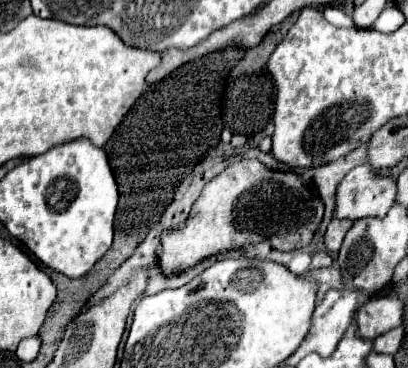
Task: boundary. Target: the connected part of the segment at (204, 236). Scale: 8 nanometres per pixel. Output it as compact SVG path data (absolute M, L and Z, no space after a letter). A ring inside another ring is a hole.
M242 159L228 165L220 175L210 179L188 219L162 233L162 253L158 265L164 275L182 273L210 255L242 249L250 243L268 241L272 249L288 253L310 245L324 215L324 203L316 189L306 185L296 173L274 171L256 159Z

